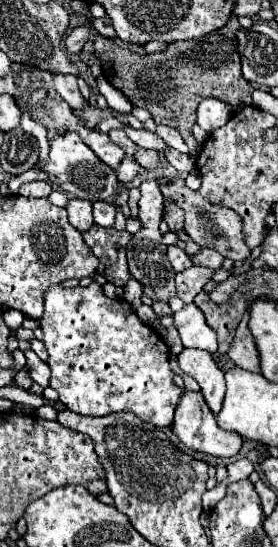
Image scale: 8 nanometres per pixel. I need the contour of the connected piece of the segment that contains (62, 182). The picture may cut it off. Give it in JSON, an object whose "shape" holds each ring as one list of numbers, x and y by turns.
{"shape":[[62,133,52,139,48,165,44,167,44,171,50,175,50,181,60,185,62,191,70,199,114,201,118,195,118,189,120,189,120,181,116,177,116,171,112,167,108,167,104,161,100,161,96,157,96,153,90,151,88,145,84,145,76,133]]}

